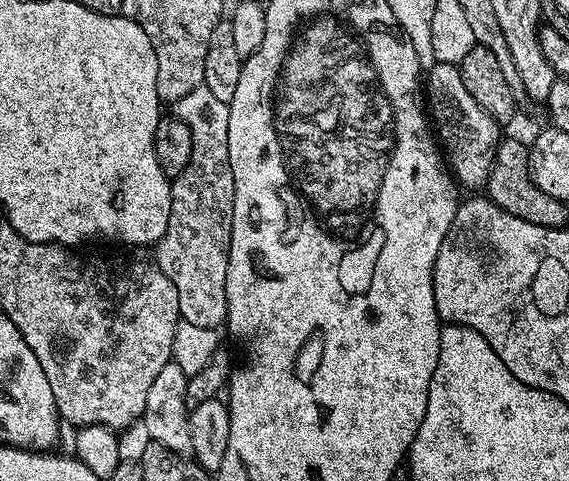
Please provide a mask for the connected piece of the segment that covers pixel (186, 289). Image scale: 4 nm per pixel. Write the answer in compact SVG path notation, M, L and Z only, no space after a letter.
M205 85L193 88L181 100L173 103L174 117L185 120L189 133L193 136L193 156L185 172L171 183L171 207L169 224L163 237L157 243L159 251L153 254L161 272L173 280L177 288L179 317L197 328L219 328L227 321L227 301L225 300L225 272L229 268L229 244L233 228L233 168L229 168L229 105L217 100Z

